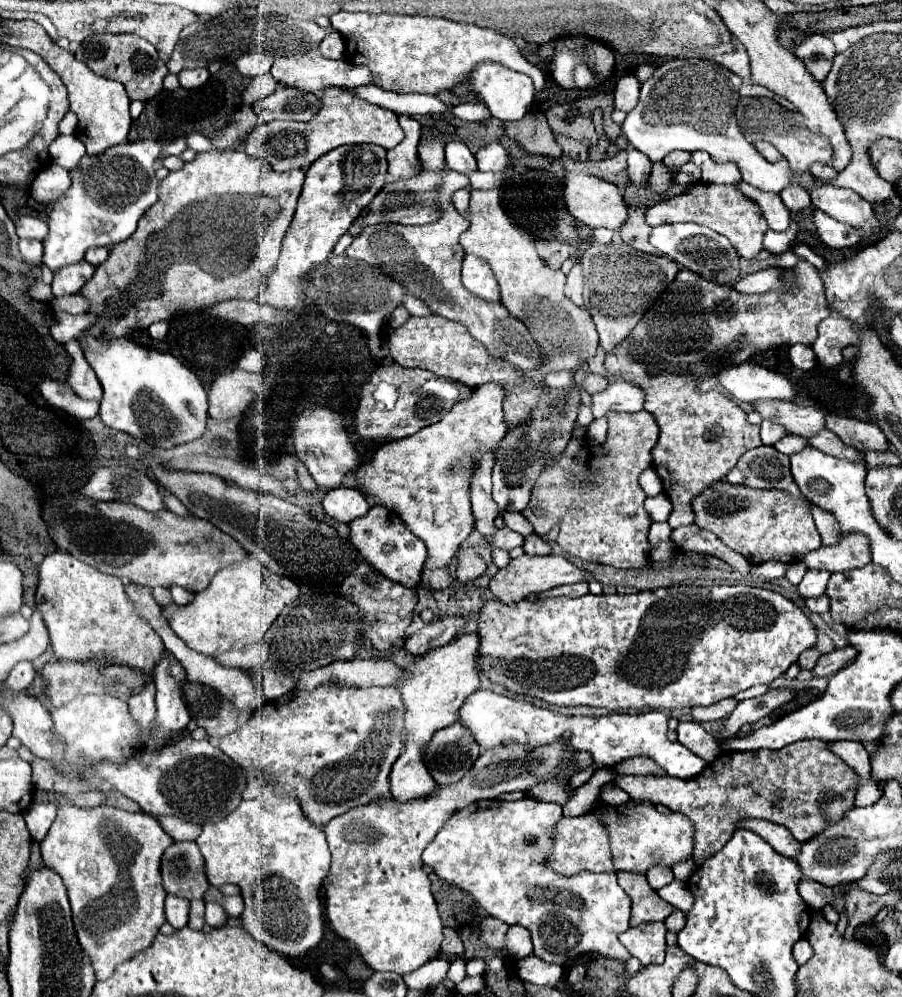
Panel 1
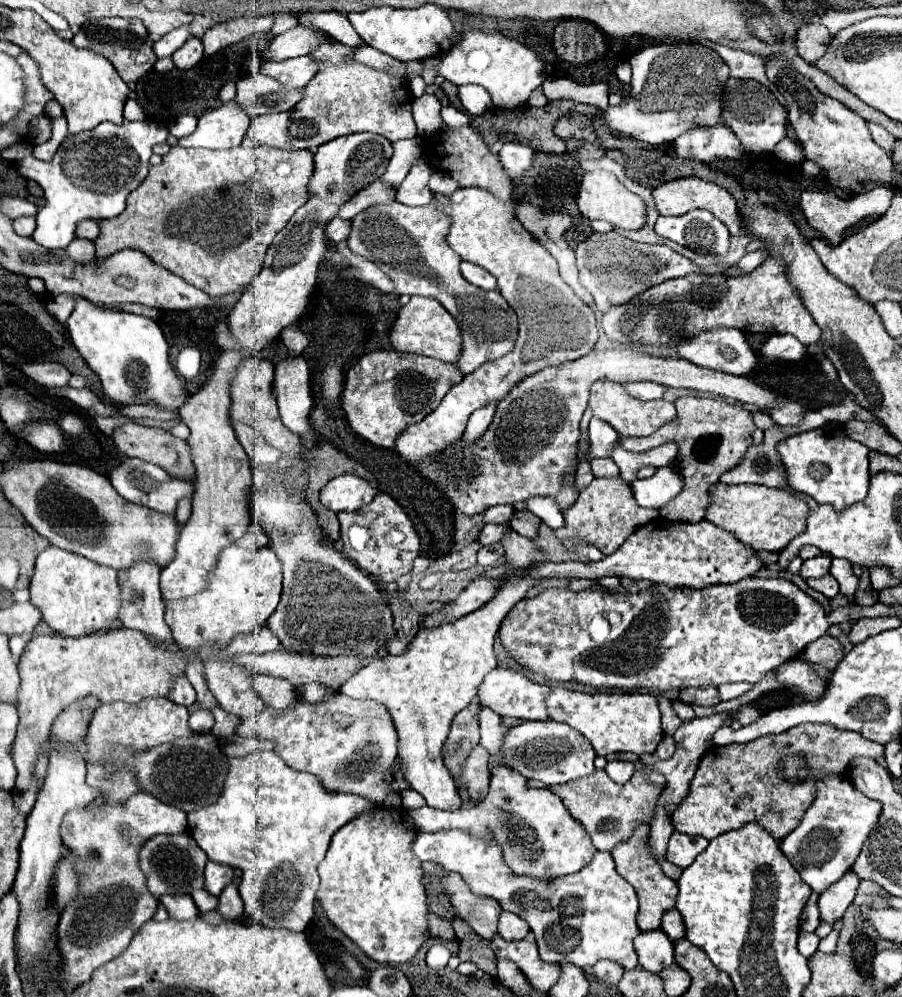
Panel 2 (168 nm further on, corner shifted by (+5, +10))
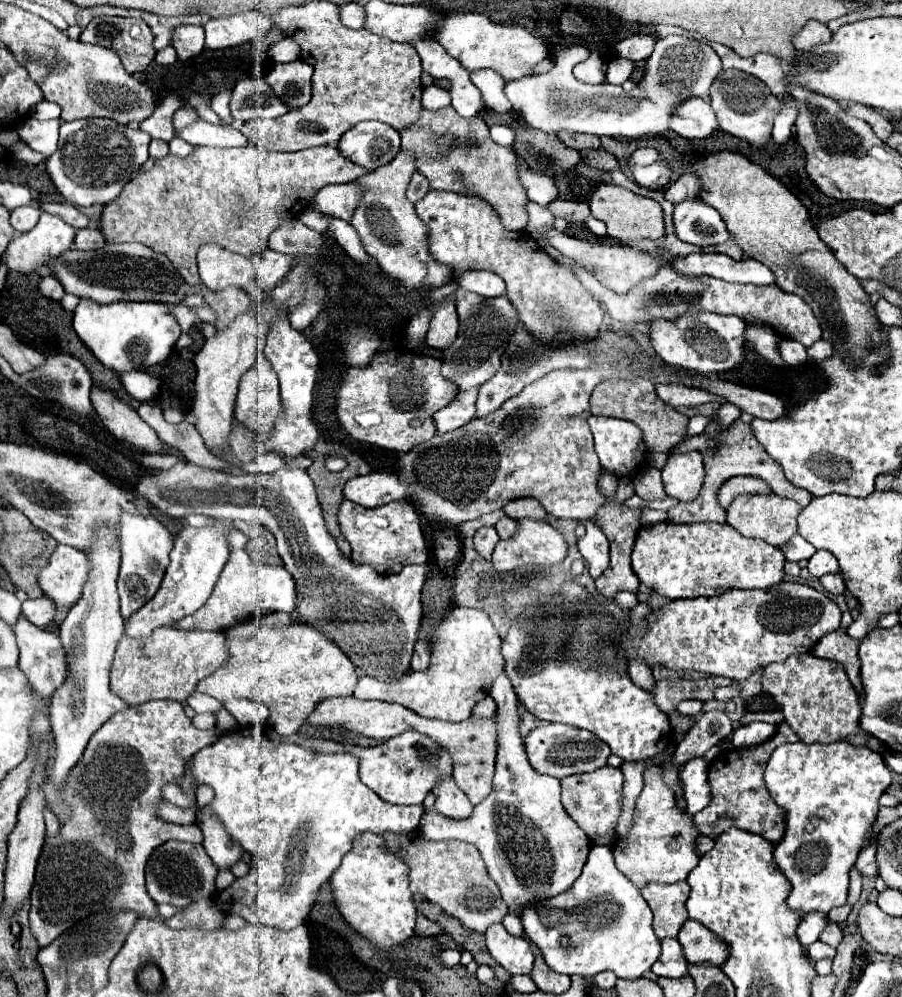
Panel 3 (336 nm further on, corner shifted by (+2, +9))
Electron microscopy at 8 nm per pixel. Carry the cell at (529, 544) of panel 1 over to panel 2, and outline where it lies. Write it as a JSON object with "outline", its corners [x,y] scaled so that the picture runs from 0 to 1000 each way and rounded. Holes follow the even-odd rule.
{"outline":[[[579,512],[579,514],[570,514],[570,520],[565,522],[565,528],[568,532],[572,532],[574,536],[592,542],[596,538],[596,528],[599,528],[599,520],[592,518],[590,514],[585,512]]]}

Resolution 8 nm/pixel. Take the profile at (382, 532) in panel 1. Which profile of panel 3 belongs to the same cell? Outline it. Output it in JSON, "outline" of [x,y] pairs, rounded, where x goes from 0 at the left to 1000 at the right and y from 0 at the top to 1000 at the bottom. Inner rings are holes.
{"outline":[[[382,501],[374,513],[376,529],[380,539],[391,551],[391,563],[398,567],[409,567],[422,577],[442,575],[449,567],[473,565],[473,549],[465,525],[465,517],[451,503],[436,503],[416,511],[398,509]]]}

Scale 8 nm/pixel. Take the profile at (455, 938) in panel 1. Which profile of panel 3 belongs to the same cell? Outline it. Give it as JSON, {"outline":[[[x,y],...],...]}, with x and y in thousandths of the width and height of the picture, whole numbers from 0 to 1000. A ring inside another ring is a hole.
{"outline":[[[462,916],[462,928],[460,928],[462,940],[482,940],[487,936],[489,936],[489,930],[482,924],[476,924],[471,918]]]}

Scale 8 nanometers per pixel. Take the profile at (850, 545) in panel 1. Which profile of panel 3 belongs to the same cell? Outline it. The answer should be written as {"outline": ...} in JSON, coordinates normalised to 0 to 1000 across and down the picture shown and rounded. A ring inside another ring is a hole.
{"outline":[[[881,535],[873,547],[866,549],[868,557],[873,563],[888,563],[888,561],[897,561],[904,555],[904,549],[899,549],[886,535]]]}

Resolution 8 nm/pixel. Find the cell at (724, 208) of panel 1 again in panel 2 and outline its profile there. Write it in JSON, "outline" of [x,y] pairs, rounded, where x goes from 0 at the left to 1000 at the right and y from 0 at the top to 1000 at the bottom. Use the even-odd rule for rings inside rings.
{"outline":[[[752,179],[752,181],[743,181],[743,183],[736,183],[736,185],[727,187],[723,191],[723,201],[727,205],[727,211],[732,215],[741,215],[741,217],[754,217],[754,215],[772,211],[772,209],[785,211],[796,221],[803,223],[803,227],[809,231],[812,237],[823,237],[823,219],[820,219],[816,199],[805,189],[800,189],[796,185],[780,183],[776,179]]]}

